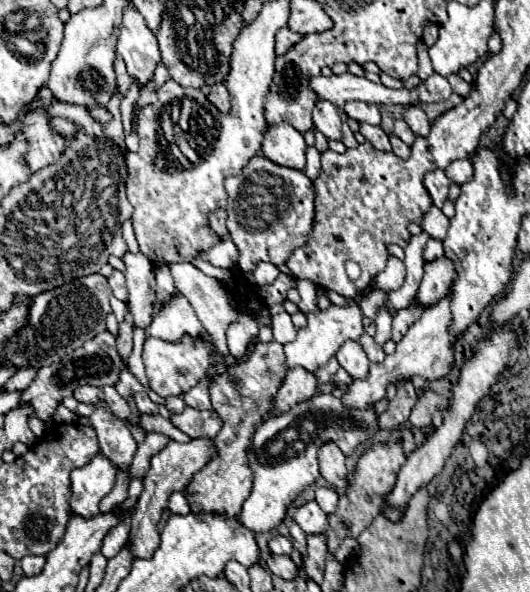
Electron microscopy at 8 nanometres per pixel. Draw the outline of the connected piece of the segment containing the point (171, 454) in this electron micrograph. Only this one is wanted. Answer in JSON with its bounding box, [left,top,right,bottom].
[130,438,214,558]

